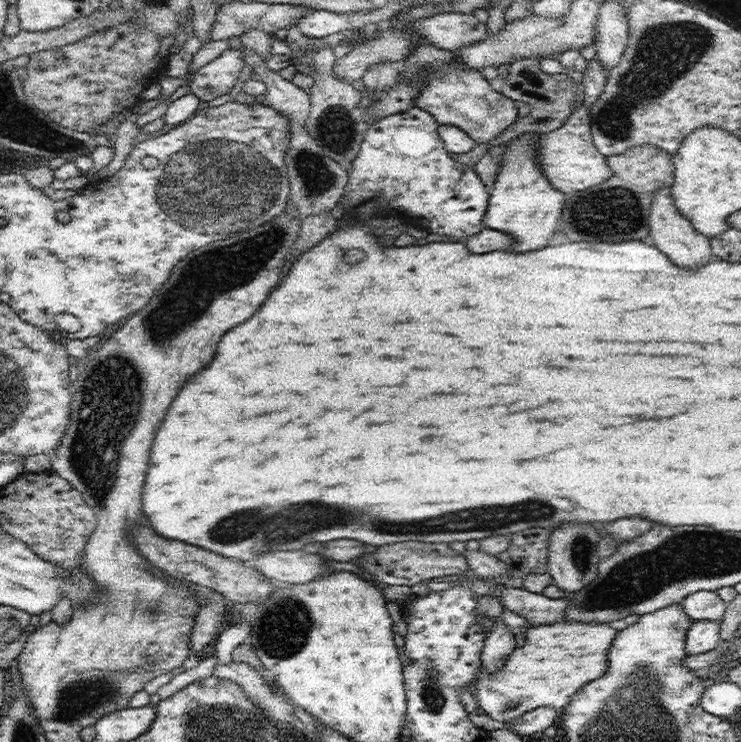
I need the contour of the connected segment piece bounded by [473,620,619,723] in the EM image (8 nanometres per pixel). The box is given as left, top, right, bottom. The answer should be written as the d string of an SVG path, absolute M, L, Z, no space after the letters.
M565 620L551 625L530 627L525 635L526 644L522 648L516 648L506 659L504 666L497 668L495 673L489 673L484 666L479 668L476 683L473 685L476 700L485 714L504 723L517 720L525 712L539 706L551 706L561 711L569 705L571 698L574 698L582 686L596 680L606 672L607 651L610 650L618 633L619 631L610 626L609 622L593 624Z

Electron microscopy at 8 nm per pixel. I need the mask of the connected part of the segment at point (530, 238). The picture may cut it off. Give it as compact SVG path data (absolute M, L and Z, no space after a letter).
M524 133L511 141L503 154L500 172L490 189L489 205L484 217L488 228L511 234L517 240L511 248L515 253L538 250L553 243L552 238L568 197L554 188L542 172L537 144L538 133Z

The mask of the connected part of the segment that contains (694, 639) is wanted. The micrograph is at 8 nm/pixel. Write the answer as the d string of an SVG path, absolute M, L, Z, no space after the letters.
M704 619L693 621L686 639L686 654L698 655L717 648L720 643L721 622Z

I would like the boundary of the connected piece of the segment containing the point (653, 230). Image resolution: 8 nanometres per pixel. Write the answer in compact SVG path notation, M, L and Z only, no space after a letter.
M669 187L658 189L649 206L649 241L658 250L674 262L676 266L684 268L698 268L713 260L710 237L699 233L683 214L679 213Z

